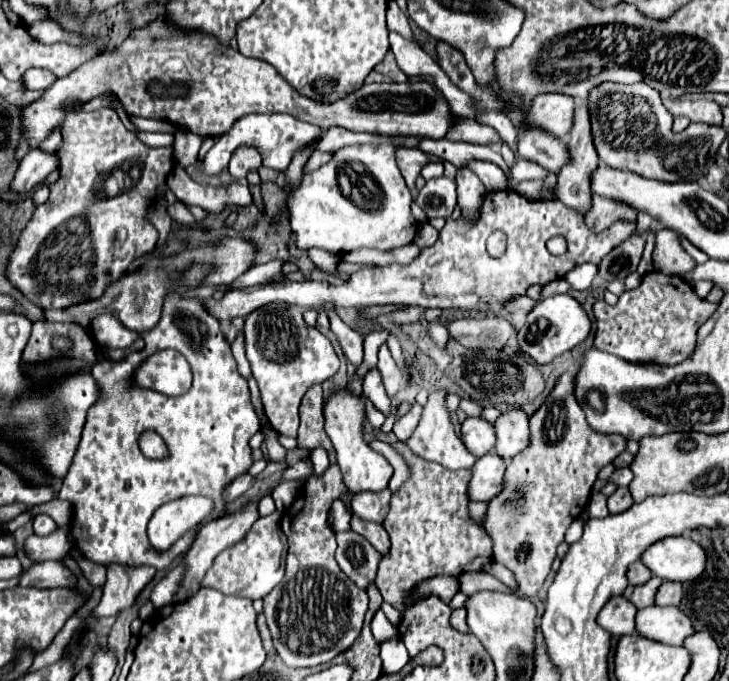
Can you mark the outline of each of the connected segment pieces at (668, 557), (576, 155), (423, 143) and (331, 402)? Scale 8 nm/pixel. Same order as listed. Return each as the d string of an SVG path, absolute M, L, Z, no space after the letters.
M689 537L661 539L653 543L641 559L653 575L663 581L695 581L703 575L707 565L705 549Z
M587 103L575 109L575 123L567 147L571 147L571 163L563 167L563 171L559 171L557 197L567 207L575 207L577 211L587 213L587 207L591 203L589 177L591 171L599 165L599 157L593 147Z
M421 137L417 147L423 153L435 155L443 161L453 163L455 167L463 167L469 161L491 161L497 167L501 167L505 171L505 175L509 175L509 167L503 161L501 153L497 147L489 147L489 145L473 145L473 143L463 143L463 141L447 141L447 139L431 139L431 137Z
M333 389L325 407L323 407L325 419L324 430L337 451L337 461L339 469L343 473L343 483L351 493L361 493L361 491L383 491L389 485L389 479L393 475L393 467L389 461L373 451L369 443L363 439L363 421L365 421L365 399L349 389Z

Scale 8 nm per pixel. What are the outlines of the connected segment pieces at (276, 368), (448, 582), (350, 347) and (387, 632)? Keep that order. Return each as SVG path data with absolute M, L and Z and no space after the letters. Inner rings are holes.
M267 305L245 317L245 353L261 391L261 401L273 431L297 437L299 403L313 383L323 383L339 369L331 341L303 321L303 309L295 305Z
M441 575L441 577L435 577L435 579L429 579L427 583L423 583L423 587L419 587L419 591L415 591L413 599L419 599L419 595L439 595L445 603L449 603L455 593L459 591L459 577L447 577L447 575Z
M325 303L323 309L331 321L331 331L337 335L347 359L355 365L361 365L361 361L363 361L363 335L353 331L349 325L345 325L331 303Z
M377 611L371 623L371 631L375 635L377 641L387 641L387 639L395 639L397 637L397 629L389 623L389 619L385 617L383 611Z

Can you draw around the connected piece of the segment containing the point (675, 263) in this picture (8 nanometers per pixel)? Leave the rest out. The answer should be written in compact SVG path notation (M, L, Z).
M661 229L661 231L657 231L653 265L655 265L655 271L663 271L665 275L681 275L683 277L697 263L683 251L675 231Z

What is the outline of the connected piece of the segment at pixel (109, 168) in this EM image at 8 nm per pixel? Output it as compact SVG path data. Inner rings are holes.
M113 109L67 115L67 123L61 125L61 137L61 147L55 151L59 159L59 179L49 185L51 195L47 203L35 209L5 267L5 277L39 309L67 309L99 299L113 281L119 281L129 273L133 259L155 249L157 229L147 219L147 213L159 187L165 185L165 179L173 169L173 149L147 147L141 143L135 133L123 129L123 123ZM115 173L121 173L123 181L119 193L109 197L105 183Z

